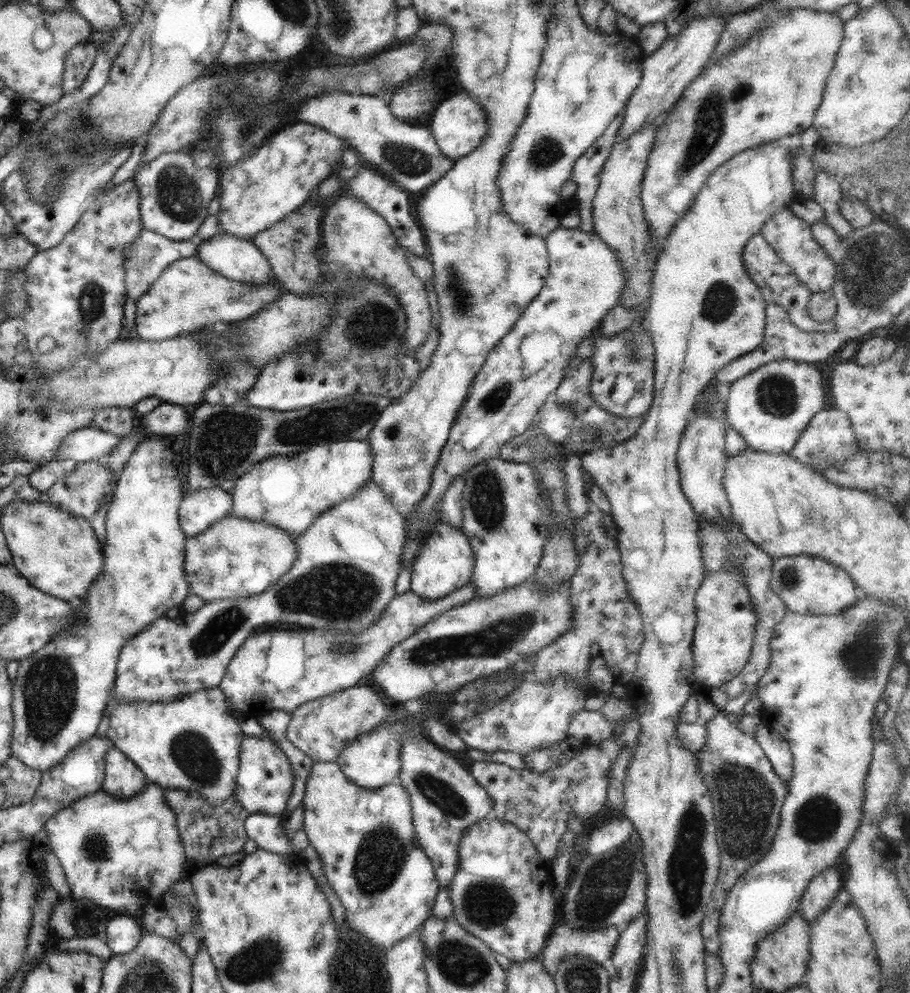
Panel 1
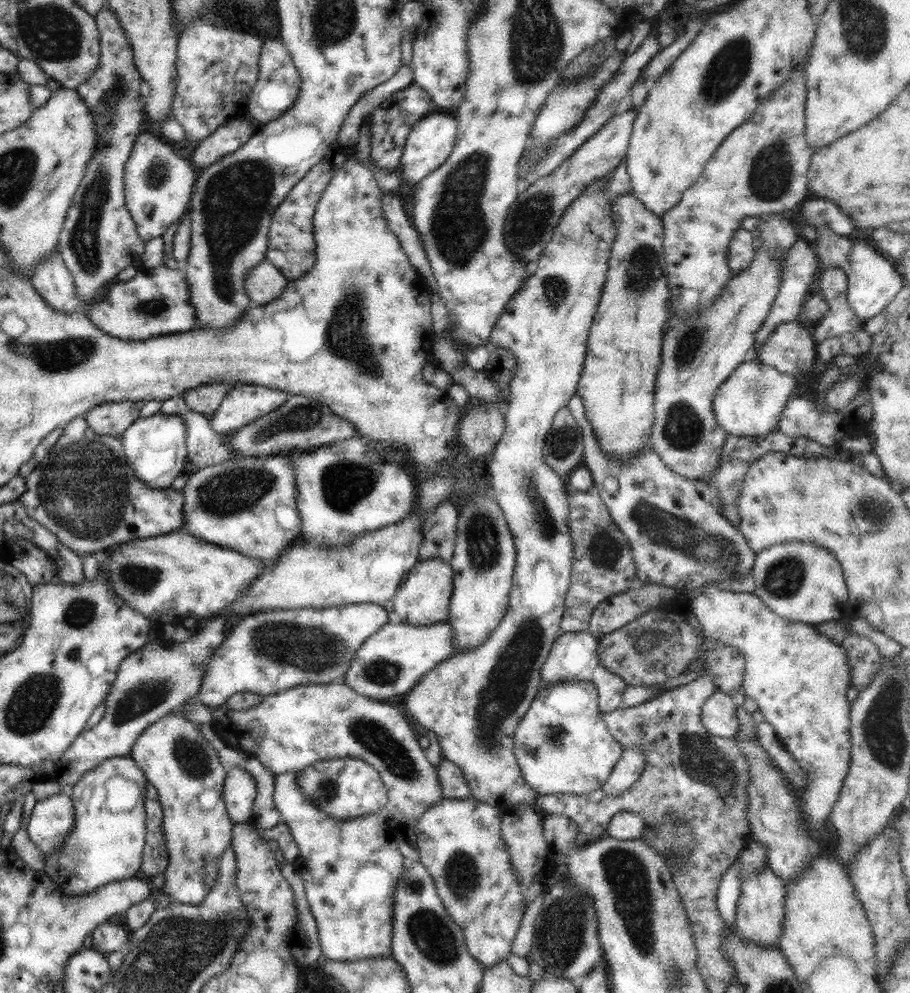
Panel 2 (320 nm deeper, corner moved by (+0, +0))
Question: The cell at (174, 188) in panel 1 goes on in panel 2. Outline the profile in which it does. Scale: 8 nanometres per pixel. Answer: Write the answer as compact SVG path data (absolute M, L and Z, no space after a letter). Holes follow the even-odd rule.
M142 132L134 141L132 154L124 166L126 208L130 211L142 241L162 237L164 232L188 212L194 185L200 171L175 154L171 142L159 135Z

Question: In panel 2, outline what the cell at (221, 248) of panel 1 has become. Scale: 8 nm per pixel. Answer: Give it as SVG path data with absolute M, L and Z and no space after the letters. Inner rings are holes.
M265 259L247 272L245 291L252 304L262 306L276 300L288 281L269 260Z

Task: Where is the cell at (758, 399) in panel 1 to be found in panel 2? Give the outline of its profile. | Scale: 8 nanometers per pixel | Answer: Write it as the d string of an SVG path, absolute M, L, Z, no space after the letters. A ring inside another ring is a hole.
M749 358L726 377L713 398L716 422L730 435L738 437L763 437L778 431L778 421L786 401L796 390L796 376L782 374L774 368Z

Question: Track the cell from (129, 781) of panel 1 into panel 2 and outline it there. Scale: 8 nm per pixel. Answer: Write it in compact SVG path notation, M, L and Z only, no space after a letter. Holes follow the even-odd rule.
M115 756L103 760L97 767L85 772L77 784L67 789L74 805L74 826L63 840L64 848L56 854L45 855L43 872L46 873L68 896L84 896L90 894L118 879L132 879L139 872L142 864L146 838L145 804L148 780L142 769L129 756ZM113 776L121 776L140 786L142 794L132 810L110 812L107 803L106 782Z

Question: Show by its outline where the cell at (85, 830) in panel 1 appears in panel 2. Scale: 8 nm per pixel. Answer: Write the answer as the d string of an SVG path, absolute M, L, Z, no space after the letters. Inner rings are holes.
M57 793L36 801L25 826L30 840L45 855L64 848L63 840L74 826L74 805L70 794Z

